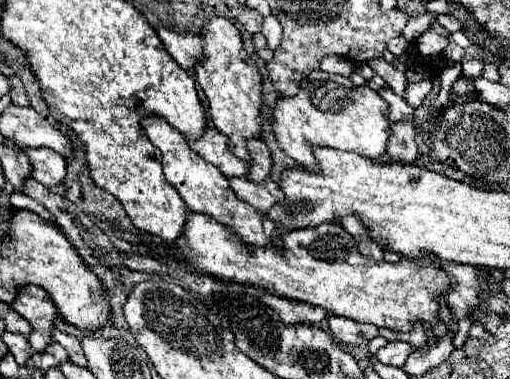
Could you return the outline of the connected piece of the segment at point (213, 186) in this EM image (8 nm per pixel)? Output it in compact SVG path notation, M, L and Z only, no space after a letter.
M148 116L142 122L142 128L148 136L148 140L160 148L162 152L162 166L164 166L164 176L166 180L178 190L180 198L186 202L186 206L192 212L208 214L214 220L222 222L224 226L230 226L246 244L254 246L268 246L268 236L262 230L262 214L258 214L250 204L244 200L236 198L236 194L230 190L226 176L212 164L208 164L204 158L200 158L186 142L186 138L172 128L170 124L164 122L164 118L158 116Z

